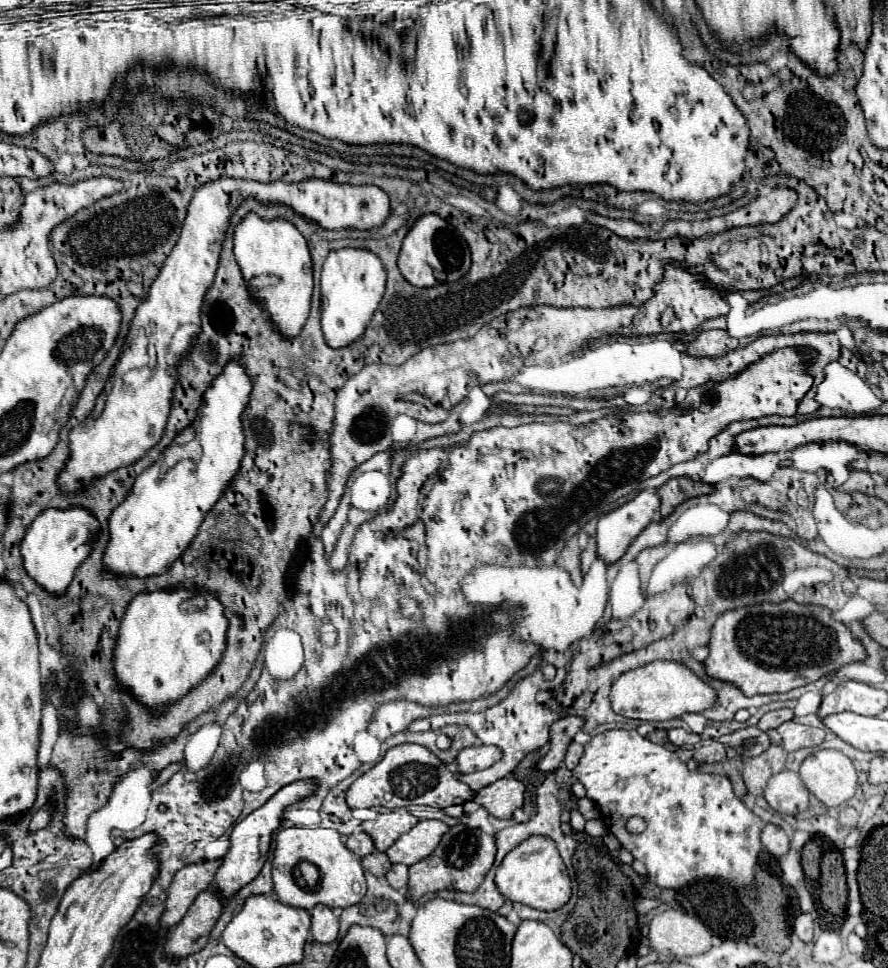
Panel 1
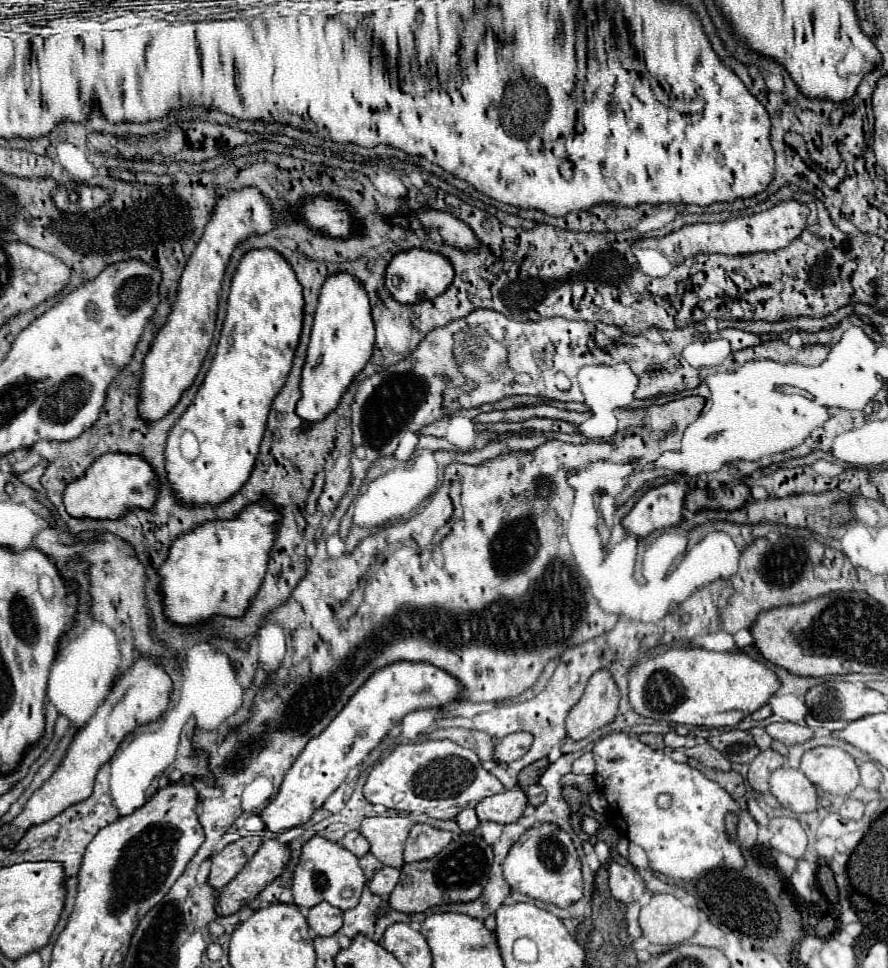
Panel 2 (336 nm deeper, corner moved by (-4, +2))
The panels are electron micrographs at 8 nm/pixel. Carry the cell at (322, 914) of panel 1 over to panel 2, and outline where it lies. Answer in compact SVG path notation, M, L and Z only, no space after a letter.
M321 901L319 905L309 909L307 923L317 935L323 935L323 937L335 935L343 925L343 911L329 905L327 901Z

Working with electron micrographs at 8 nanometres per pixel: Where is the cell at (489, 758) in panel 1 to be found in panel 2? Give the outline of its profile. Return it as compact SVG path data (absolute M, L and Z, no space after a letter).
M519 731L519 733L511 733L507 737L503 737L497 747L495 747L495 761L499 763L511 763L521 759L527 751L529 745L533 743L533 735Z

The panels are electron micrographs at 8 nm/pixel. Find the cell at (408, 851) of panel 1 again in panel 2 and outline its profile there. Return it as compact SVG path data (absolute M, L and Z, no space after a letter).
M425 823L413 825L407 845L405 845L405 863L431 859L441 849L445 849L445 845L449 845L449 841L451 841L449 831L441 831L431 825L425 825Z

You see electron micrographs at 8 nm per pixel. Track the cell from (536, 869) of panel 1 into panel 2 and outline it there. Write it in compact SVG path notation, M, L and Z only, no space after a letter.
M541 823L533 829L527 829L519 837L519 841L507 853L503 875L513 891L525 893L537 901L553 903L557 907L569 907L583 897L581 859L573 847L569 833L557 829L553 823Z

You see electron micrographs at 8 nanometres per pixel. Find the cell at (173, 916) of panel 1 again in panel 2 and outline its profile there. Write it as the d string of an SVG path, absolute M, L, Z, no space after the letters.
M249 835L249 837L241 837L235 843L229 843L223 851L213 855L209 883L215 889L225 887L247 865L247 861L255 855L259 845L261 845L261 837Z

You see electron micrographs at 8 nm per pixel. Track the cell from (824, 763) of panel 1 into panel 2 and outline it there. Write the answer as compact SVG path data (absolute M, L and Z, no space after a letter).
M839 747L809 749L799 769L815 787L831 795L849 795L859 785L859 767L855 759Z

